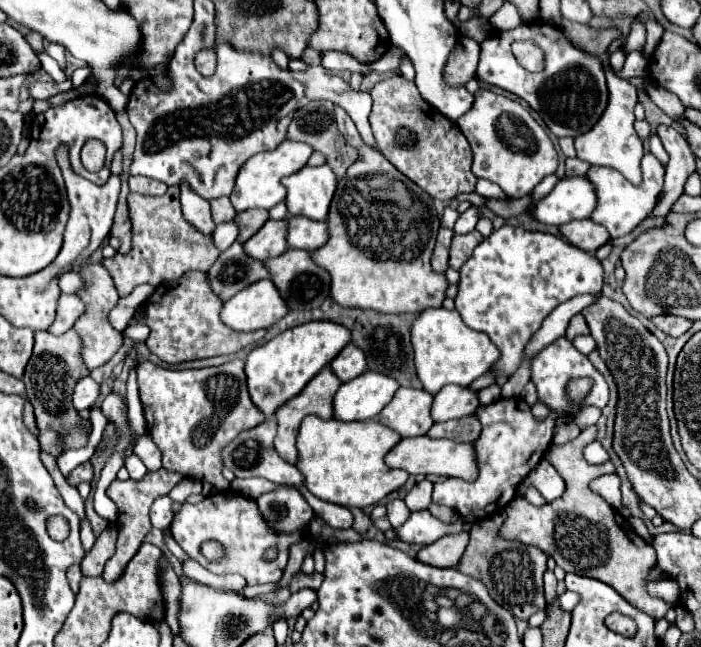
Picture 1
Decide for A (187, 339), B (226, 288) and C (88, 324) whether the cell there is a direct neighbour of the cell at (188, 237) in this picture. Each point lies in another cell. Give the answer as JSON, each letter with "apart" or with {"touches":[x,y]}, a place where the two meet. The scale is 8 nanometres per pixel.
{"A":{"touches":[181,275]},"B":{"touches":[213,263]},"C":{"touches":[111,278]}}

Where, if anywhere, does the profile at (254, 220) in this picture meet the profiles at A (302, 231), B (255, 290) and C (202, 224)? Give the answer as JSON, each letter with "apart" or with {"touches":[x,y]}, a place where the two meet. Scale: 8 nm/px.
{"A":"apart","B":"apart","C":"apart"}

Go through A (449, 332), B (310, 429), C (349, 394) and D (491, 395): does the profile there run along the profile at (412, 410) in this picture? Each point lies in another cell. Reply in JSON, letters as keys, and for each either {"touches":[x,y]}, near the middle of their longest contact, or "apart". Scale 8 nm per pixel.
{"A":{"touches":[427,391]},"B":{"touches":[389,428]},"C":{"touches":[388,404]},"D":"apart"}

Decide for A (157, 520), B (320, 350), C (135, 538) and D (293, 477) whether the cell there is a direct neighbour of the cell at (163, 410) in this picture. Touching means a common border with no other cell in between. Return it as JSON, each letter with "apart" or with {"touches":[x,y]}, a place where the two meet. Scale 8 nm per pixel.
{"A":"apart","B":{"touches":[248,392]},"C":{"touches":[172,471]},"D":{"touches":[235,437]}}

